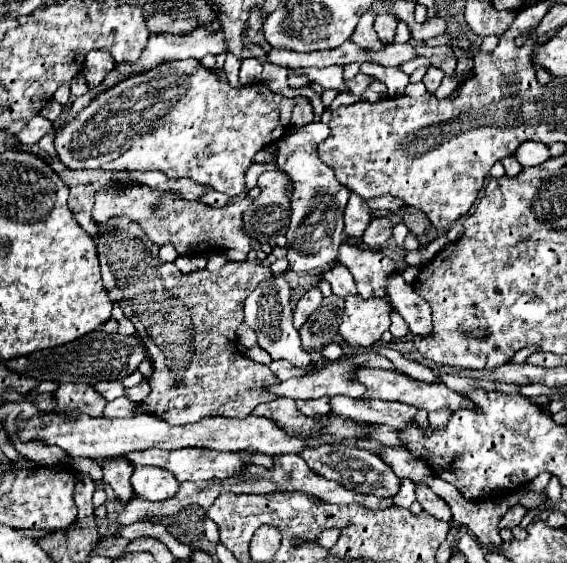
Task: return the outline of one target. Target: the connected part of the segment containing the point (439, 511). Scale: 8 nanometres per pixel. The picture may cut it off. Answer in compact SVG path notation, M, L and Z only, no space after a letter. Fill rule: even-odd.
M416 484L416 500L426 513L430 513L436 519L442 521L450 521L450 507L440 497L438 497L432 490L425 484Z

